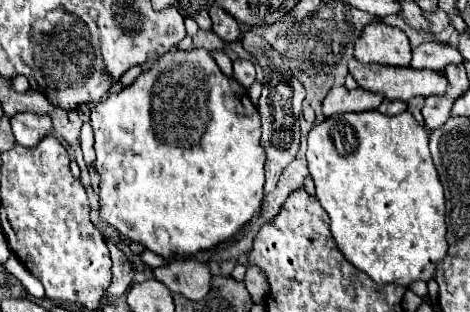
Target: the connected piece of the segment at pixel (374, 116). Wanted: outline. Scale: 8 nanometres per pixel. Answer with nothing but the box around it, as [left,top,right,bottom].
[306,110,448,286]

